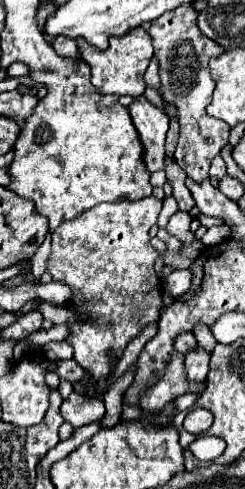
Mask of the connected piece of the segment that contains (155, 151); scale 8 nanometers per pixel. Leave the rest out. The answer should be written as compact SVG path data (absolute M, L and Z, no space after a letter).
M146 95L136 97L128 107L134 127L138 129L140 141L144 145L144 163L148 171L158 171L164 167L164 137L168 131L168 115L146 99Z

